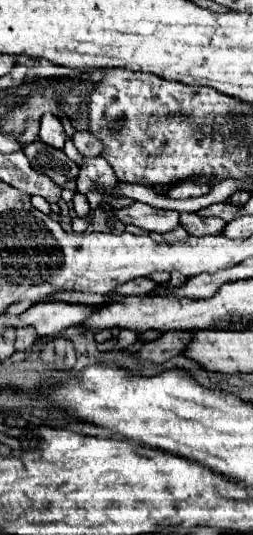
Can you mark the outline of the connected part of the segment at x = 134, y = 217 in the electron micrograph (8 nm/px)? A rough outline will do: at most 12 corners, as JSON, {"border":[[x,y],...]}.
{"border":[[144,203],[112,211],[124,225],[168,233],[180,225],[178,211],[162,211]]}

